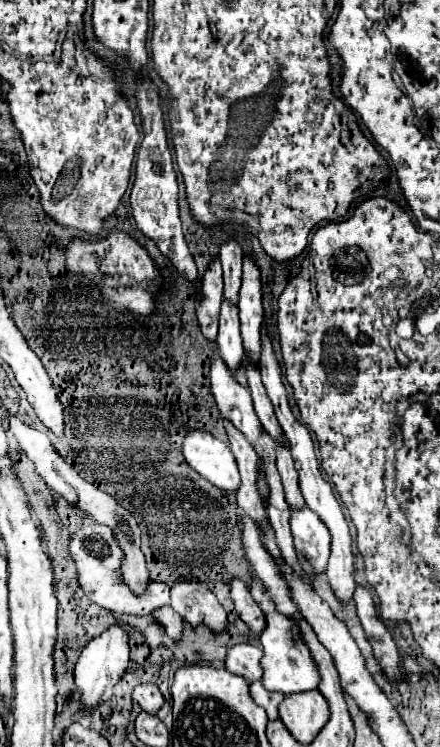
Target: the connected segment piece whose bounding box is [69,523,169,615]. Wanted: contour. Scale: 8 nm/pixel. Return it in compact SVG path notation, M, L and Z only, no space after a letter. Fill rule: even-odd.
M83 523L83 527L71 537L69 551L71 551L71 557L75 559L77 577L79 577L79 583L85 595L93 603L113 613L127 613L127 615L149 615L157 607L169 605L169 585L165 583L149 583L143 595L135 595L131 587L125 585L125 581L119 575L119 551L121 549L117 547L117 543L113 543L111 535L113 533L107 527L97 527L95 523Z

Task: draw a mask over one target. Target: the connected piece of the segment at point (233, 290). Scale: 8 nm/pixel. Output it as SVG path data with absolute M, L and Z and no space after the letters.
M227 241L221 245L219 259L223 263L223 279L225 279L225 299L231 303L237 303L239 287L241 287L241 259L243 259L243 249L237 241Z

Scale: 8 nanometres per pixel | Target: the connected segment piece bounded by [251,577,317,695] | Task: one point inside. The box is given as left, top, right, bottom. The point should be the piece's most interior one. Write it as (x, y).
(288, 667)

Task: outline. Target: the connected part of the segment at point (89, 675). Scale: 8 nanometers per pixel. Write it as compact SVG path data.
M111 627L109 631L105 631L103 635L99 635L97 639L89 641L89 645L85 647L85 651L81 653L77 665L75 665L75 685L83 695L83 703L85 707L95 707L99 697L103 695L107 685L115 685L129 663L129 645L127 645L127 635L123 629L119 627Z

